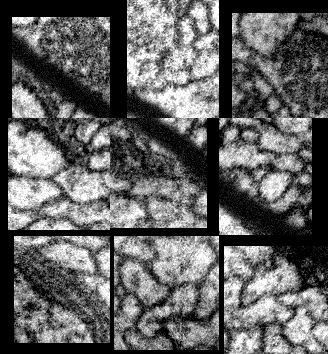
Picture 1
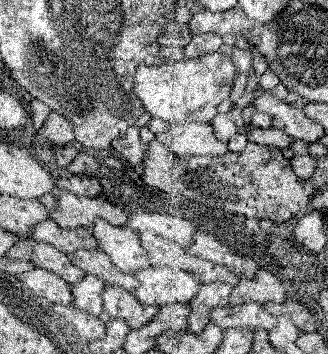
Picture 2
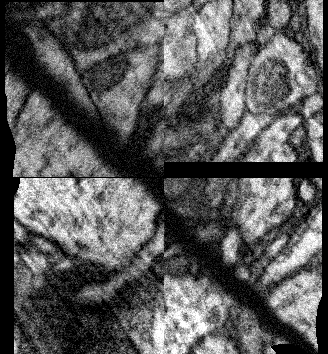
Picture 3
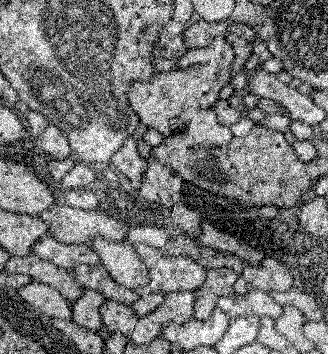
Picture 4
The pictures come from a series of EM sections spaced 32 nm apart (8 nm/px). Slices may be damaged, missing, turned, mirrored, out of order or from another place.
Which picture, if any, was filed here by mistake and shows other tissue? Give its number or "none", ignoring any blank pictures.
3

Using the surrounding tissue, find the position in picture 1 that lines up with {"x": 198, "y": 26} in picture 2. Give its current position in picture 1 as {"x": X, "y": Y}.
{"x": 201, "y": 45}

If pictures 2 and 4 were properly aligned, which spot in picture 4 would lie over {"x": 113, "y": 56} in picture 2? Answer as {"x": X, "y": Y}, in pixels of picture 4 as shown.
{"x": 109, "y": 69}

